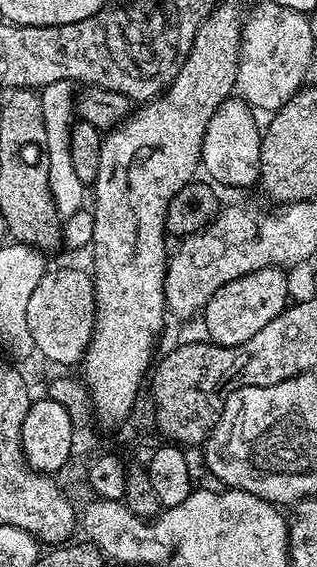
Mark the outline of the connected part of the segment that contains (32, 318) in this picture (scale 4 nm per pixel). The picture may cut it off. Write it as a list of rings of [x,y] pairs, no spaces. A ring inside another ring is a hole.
[[[50,269],[46,274],[50,279],[45,275],[40,277],[42,287],[36,286],[28,302],[28,328],[35,341],[35,352],[54,363],[81,364],[94,331],[94,322],[90,319],[90,299],[94,296],[93,278],[85,270],[79,275],[56,275]],[[54,291],[58,291],[58,295],[66,295],[62,303],[70,303],[70,307],[66,307],[66,319],[62,319],[62,315],[58,315],[58,319],[50,319],[50,307],[54,307]]]

